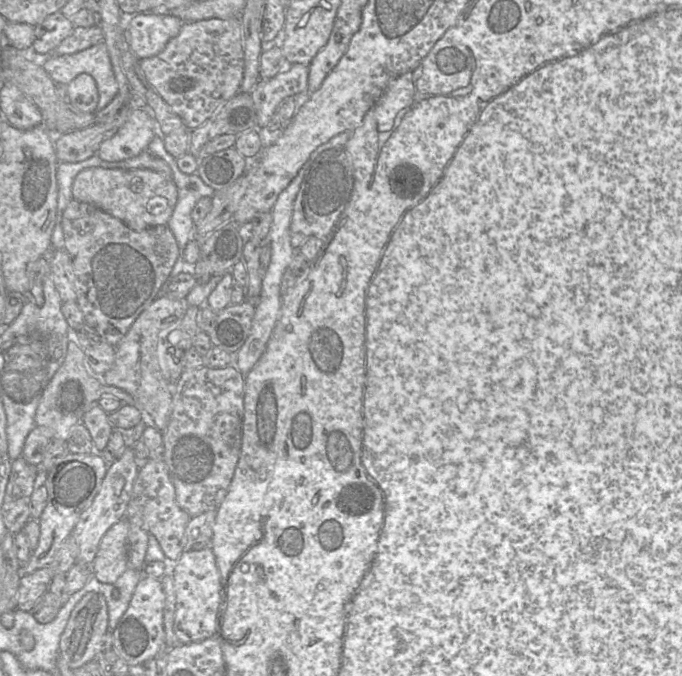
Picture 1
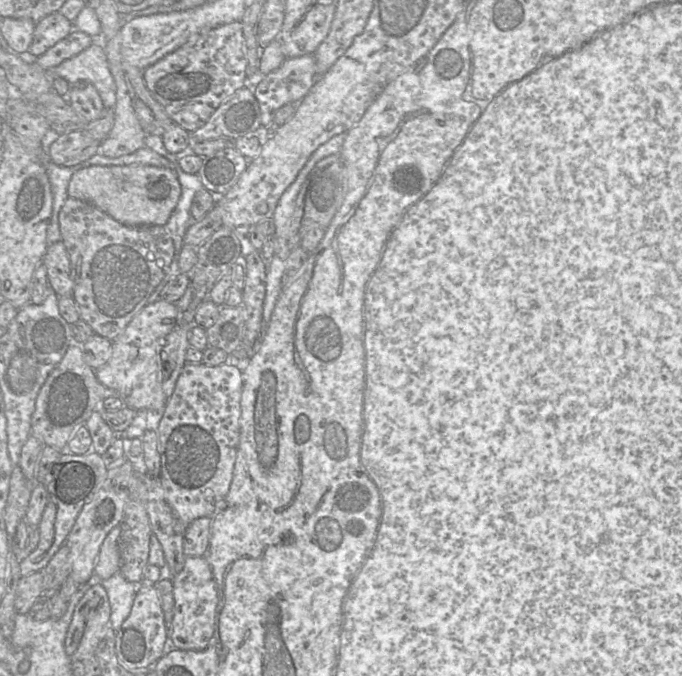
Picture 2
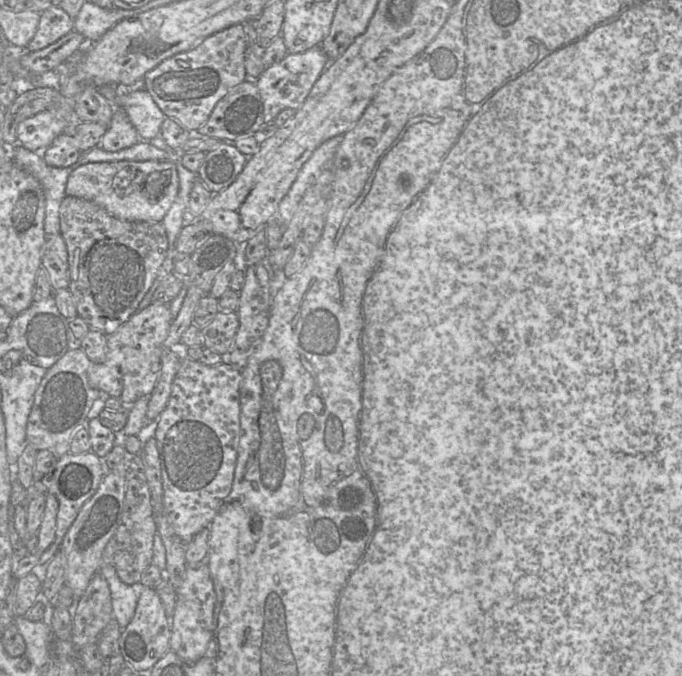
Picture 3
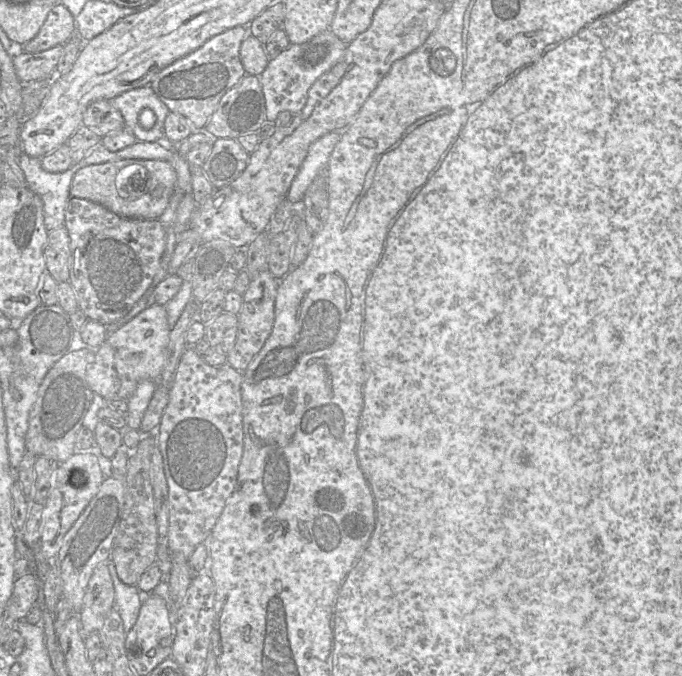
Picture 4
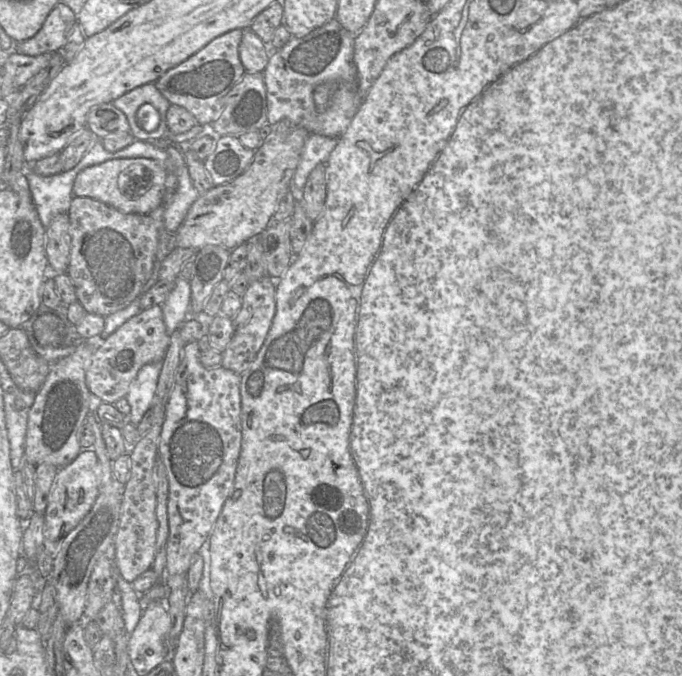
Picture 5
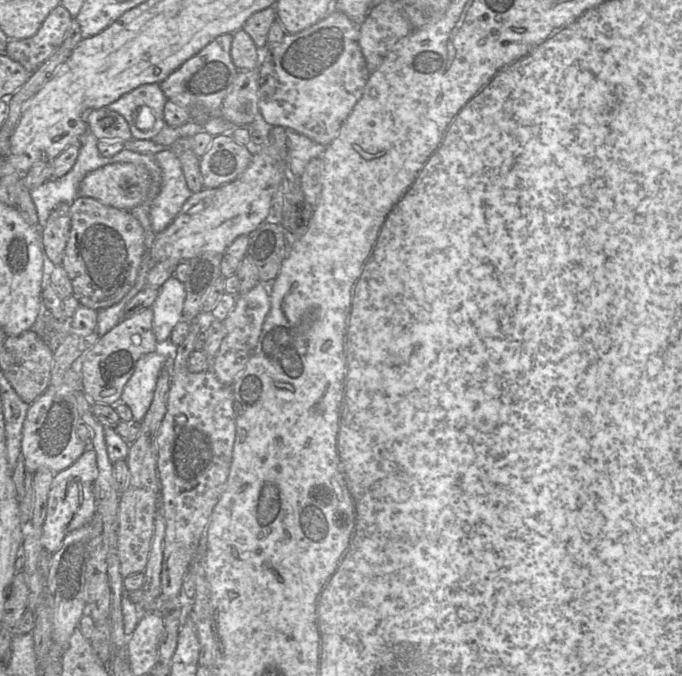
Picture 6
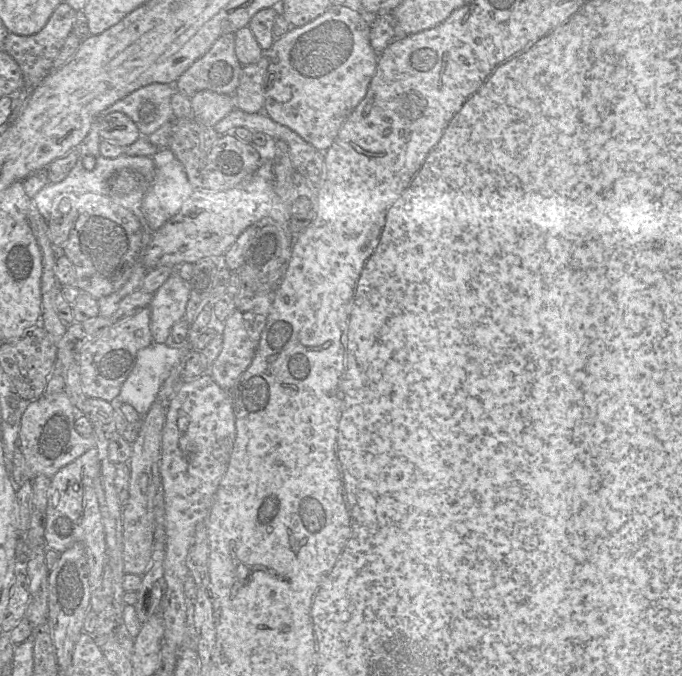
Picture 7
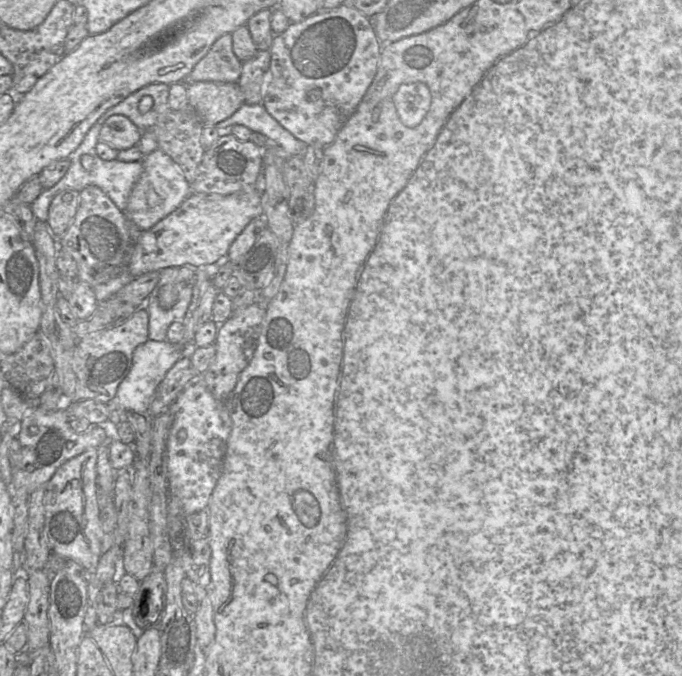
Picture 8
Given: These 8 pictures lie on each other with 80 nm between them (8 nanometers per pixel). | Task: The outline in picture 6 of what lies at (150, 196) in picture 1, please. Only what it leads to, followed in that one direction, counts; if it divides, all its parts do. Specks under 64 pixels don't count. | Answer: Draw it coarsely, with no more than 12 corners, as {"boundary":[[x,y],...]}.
{"boundary":[[139,164],[89,172],[79,196],[130,211],[148,195]]}

